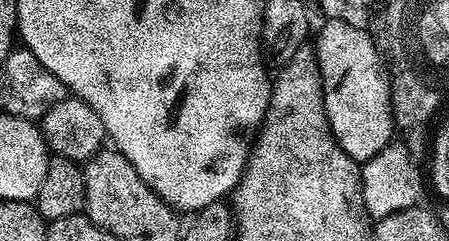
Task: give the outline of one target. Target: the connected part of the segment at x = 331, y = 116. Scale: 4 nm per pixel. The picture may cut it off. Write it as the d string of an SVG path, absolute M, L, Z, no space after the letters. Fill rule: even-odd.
M326 23L316 38L316 50L330 134L349 159L376 157L395 138L396 126L390 108L390 80L373 38L350 23Z

